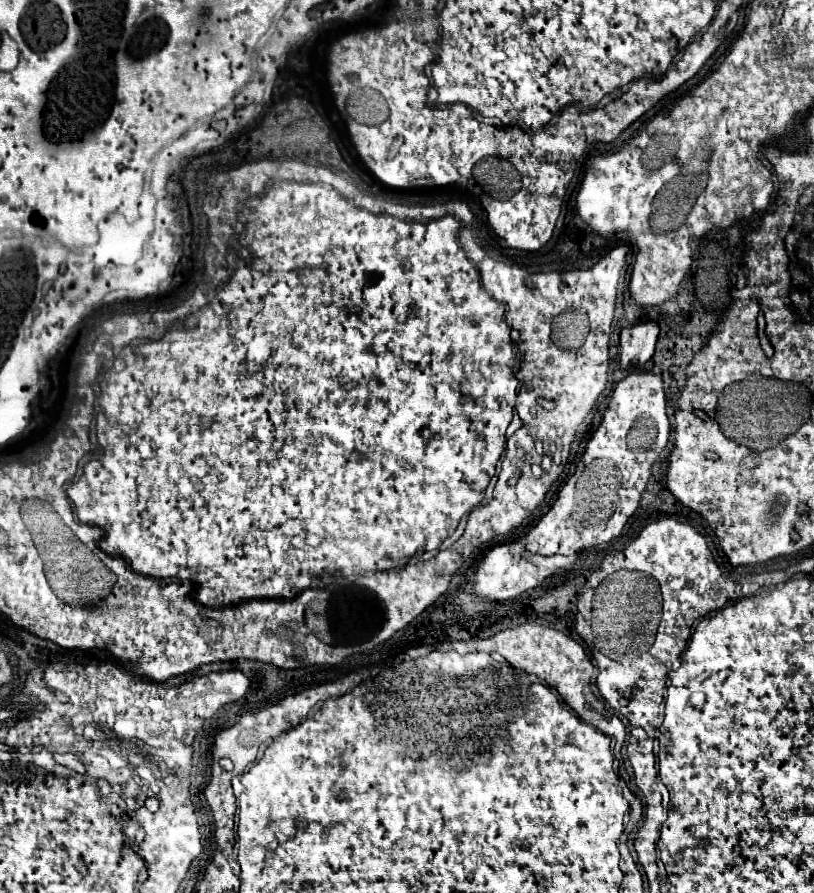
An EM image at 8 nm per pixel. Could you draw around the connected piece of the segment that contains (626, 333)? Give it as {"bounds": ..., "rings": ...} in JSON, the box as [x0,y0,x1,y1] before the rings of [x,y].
{"bounds":[620,322,658,368],"rings":[[[642,322],[632,328],[624,328],[620,332],[620,366],[630,368],[630,364],[644,366],[656,346],[658,338],[658,324],[656,322]]]}

